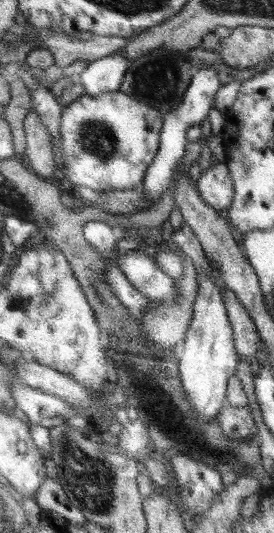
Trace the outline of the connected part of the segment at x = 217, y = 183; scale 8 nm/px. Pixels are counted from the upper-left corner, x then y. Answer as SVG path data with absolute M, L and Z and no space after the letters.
M225 164L212 165L197 181L199 196L216 210L228 209L235 197L233 180Z

